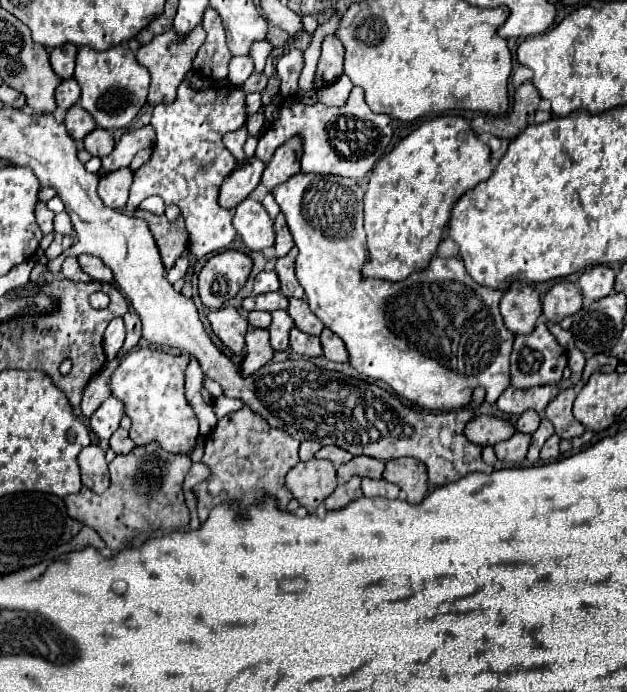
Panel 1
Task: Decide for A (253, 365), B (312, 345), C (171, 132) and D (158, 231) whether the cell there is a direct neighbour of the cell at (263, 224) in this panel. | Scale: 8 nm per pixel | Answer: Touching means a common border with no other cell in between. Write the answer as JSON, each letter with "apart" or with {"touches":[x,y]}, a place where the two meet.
{"A":"apart","B":"apart","C":{"touches":[232,223]},"D":"apart"}

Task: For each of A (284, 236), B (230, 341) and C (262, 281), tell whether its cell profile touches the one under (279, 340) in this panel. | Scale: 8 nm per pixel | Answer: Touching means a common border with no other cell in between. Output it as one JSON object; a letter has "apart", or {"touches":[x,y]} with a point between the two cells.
{"A":"apart","B":"apart","C":"apart"}

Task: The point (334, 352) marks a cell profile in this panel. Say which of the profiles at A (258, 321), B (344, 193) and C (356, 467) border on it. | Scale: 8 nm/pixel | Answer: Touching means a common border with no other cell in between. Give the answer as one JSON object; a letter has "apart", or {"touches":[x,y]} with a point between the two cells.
{"A":"apart","B":{"touches":[340,339]},"C":"apart"}

